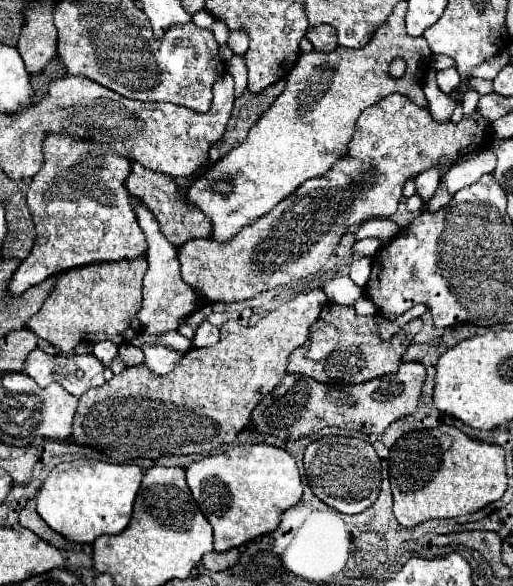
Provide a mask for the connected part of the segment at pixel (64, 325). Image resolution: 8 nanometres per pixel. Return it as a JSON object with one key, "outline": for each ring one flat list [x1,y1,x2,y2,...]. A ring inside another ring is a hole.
{"outline":[[145,256,135,260,91,264,63,272,41,312,27,322,39,338,51,342,61,354,69,354,77,344,97,344,111,340,117,346,129,344,141,332,137,310,141,310,141,278,145,276]]}

